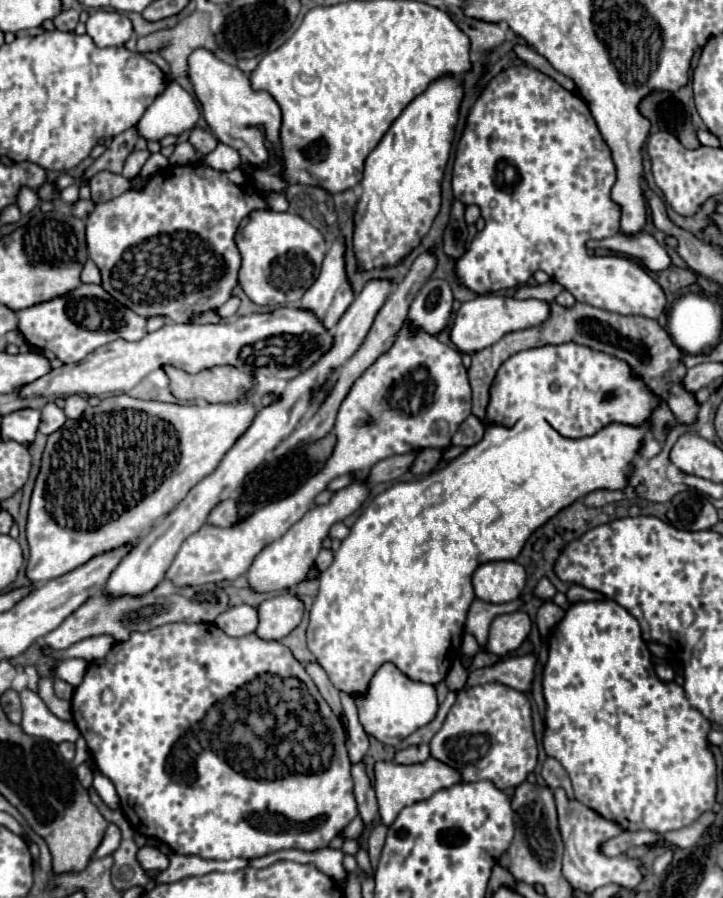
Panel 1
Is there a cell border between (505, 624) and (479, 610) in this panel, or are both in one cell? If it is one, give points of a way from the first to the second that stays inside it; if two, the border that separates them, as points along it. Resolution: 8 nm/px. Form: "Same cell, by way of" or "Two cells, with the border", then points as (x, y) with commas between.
Two cells, with the border (481, 646), (486, 646), (489, 637), (490, 625), (498, 615), (513, 613), (514, 611), (520, 610)

